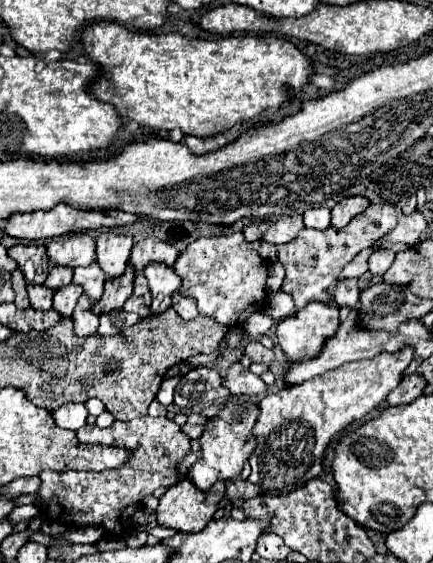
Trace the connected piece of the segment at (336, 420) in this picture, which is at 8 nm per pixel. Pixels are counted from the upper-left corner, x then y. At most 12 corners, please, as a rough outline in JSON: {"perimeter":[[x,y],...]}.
{"perimeter":[[414,349],[344,363],[260,399],[252,473],[286,495],[380,407]]}

